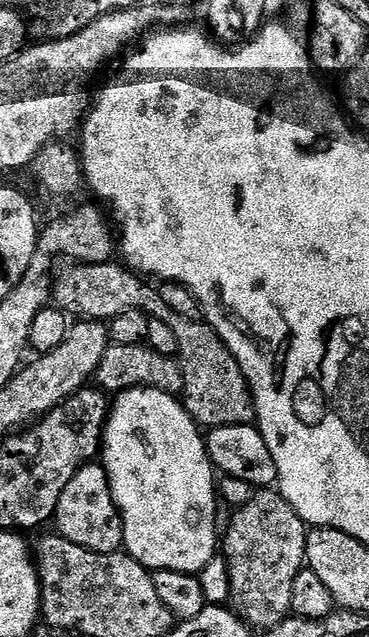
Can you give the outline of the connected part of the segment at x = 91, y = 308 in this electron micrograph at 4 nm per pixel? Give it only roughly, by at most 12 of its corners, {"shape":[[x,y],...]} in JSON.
{"shape":[[123,263],[68,266],[52,300],[111,322],[156,308],[177,335],[180,398],[200,427],[255,421],[237,359],[204,320],[164,312]]}

